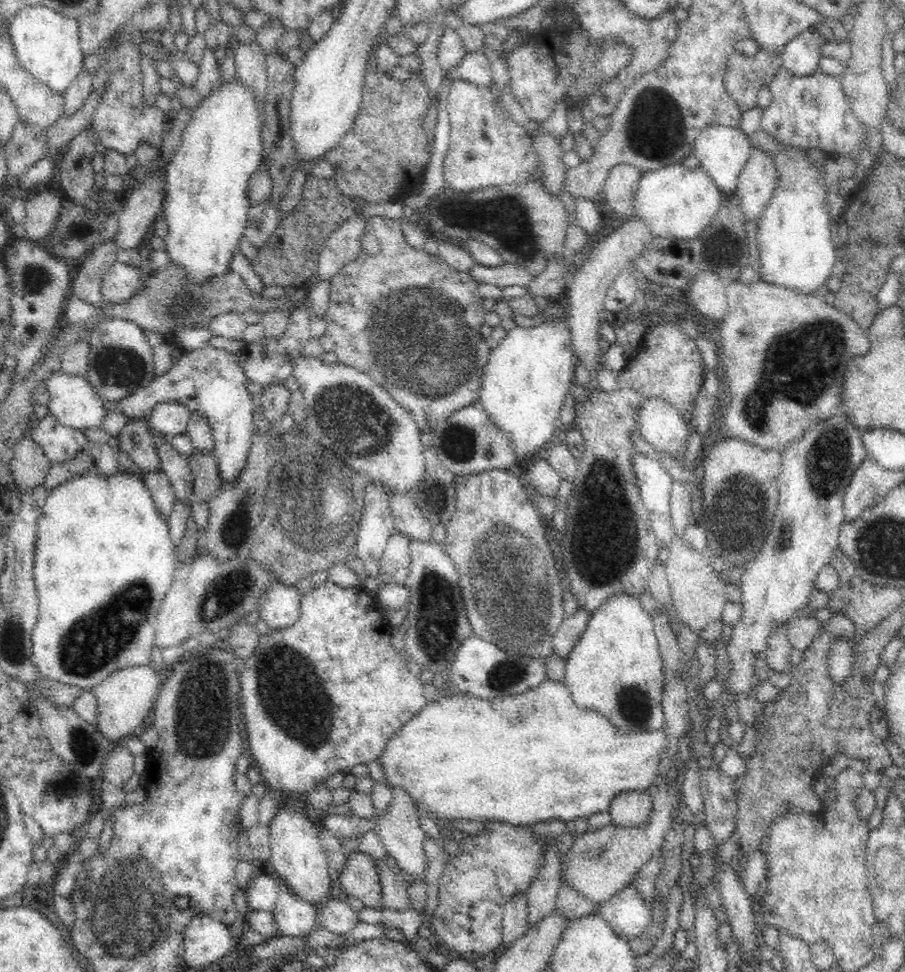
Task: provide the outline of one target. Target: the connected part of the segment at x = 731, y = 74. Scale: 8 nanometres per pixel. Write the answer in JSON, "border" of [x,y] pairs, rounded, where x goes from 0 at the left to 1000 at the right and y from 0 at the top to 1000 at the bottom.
{"border":[[[841,51],[831,60],[813,53],[802,59],[799,87],[820,115],[835,106],[838,93],[851,86],[863,66],[864,61],[850,60]]]}

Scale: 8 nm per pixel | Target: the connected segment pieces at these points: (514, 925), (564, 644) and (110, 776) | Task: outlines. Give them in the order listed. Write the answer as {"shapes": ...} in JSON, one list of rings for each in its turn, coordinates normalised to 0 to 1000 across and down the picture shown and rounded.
{"shapes":[[[[581,918],[570,920],[559,929],[555,942],[556,976],[564,975],[568,969],[577,965],[589,954],[583,947],[583,924]]],[[[641,624],[634,632],[625,632],[617,650],[612,653],[611,671],[625,678],[630,671],[634,669],[634,665],[639,663],[639,658],[643,656],[650,640],[654,637],[654,632],[648,626]]],[[[126,767],[117,780],[110,799],[135,812],[148,798],[148,780],[140,767]]]]}

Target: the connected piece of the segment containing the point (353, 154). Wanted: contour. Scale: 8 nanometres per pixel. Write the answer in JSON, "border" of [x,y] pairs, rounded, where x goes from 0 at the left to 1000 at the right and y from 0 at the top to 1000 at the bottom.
{"border":[[[414,73],[404,76],[400,105],[396,119],[393,119],[388,134],[358,162],[369,172],[367,183],[376,192],[382,204],[388,202],[400,204],[409,208],[427,208],[435,206],[444,195],[457,195],[464,184],[467,185],[470,173],[473,169],[471,157],[472,142],[469,136],[469,123],[475,107],[471,85],[455,75],[451,84],[436,83],[433,78]]]}

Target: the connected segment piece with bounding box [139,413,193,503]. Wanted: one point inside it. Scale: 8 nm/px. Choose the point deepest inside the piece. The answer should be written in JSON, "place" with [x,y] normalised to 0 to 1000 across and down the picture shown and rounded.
{"place":[193,478]}

